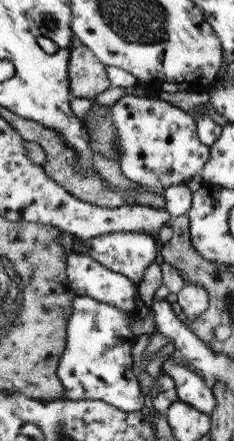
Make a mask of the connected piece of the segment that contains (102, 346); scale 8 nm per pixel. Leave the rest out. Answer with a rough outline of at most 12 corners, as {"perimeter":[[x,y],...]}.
{"perimeter":[[72,300],[56,371],[64,398],[148,409],[132,312]]}

